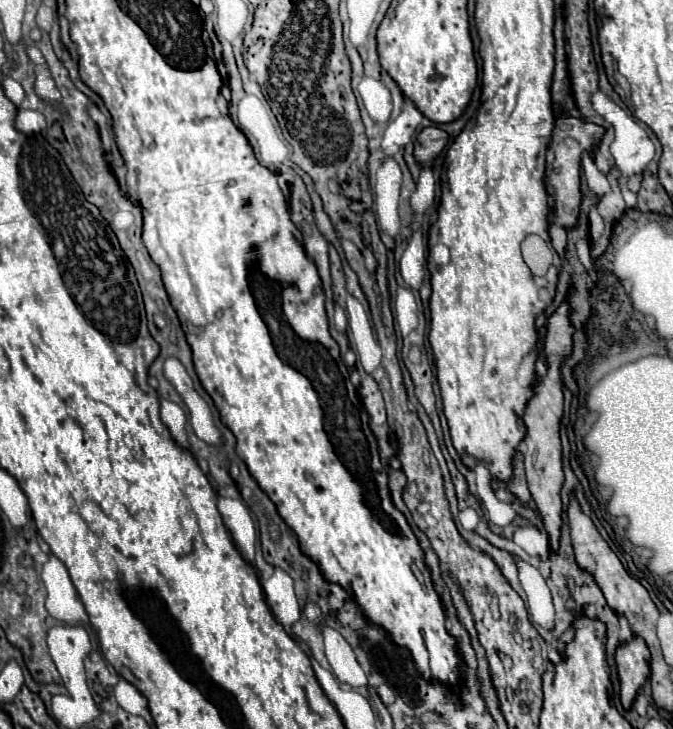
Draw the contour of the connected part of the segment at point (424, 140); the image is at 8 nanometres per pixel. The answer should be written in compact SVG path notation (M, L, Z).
M435 125L425 127L415 141L415 161L421 167L429 167L433 165L433 161L437 159L437 155L443 151L443 147L447 145L447 133Z

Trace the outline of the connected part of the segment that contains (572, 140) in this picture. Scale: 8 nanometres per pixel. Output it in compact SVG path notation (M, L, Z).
M563 115L561 119L555 121L555 131L553 131L553 141L551 141L551 163L547 167L547 183L553 187L553 203L555 203L555 213L551 219L563 227L573 227L579 215L579 203L581 203L581 191L579 191L579 175L581 175L581 153L589 151L593 153L597 141L605 133L603 127L585 123L579 117L573 115Z

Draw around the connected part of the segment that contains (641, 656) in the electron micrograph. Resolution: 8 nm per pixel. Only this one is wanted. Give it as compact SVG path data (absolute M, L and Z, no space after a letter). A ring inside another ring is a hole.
M633 637L631 641L619 645L615 659L621 683L621 703L623 709L629 711L637 697L637 691L643 687L643 683L649 677L651 653L641 637Z

